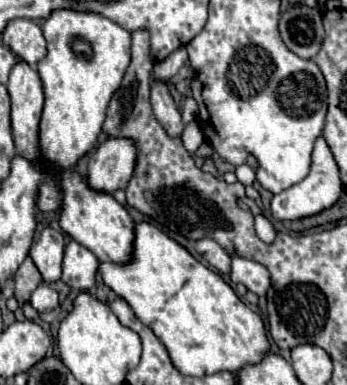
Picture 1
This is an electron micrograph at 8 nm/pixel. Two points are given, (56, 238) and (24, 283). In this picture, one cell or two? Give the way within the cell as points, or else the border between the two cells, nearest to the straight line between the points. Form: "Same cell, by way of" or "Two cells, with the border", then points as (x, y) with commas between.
Two cells, with the border (30, 255), (30, 257), (33, 259), (33, 262), (35, 263), (35, 266), (37, 266), (39, 272), (41, 273), (43, 282)

